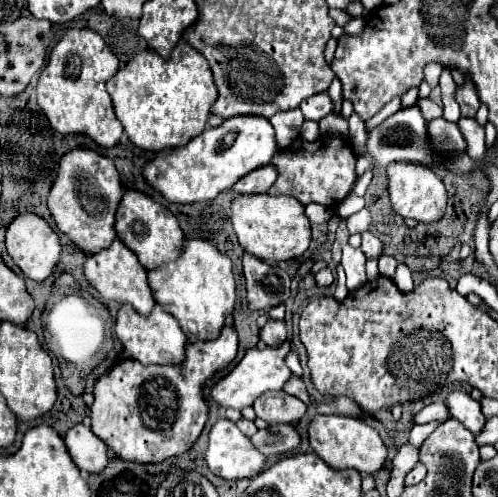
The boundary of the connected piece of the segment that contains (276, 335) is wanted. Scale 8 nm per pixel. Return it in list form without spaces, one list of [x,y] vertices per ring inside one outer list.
[[[269,319],[265,323],[265,327],[259,331],[259,337],[265,345],[269,347],[279,347],[281,343],[285,343],[287,339],[287,329],[285,329],[285,321],[275,321],[275,319]]]

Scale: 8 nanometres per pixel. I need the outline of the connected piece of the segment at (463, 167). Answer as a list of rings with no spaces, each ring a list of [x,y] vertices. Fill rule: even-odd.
[[[409,107],[409,109],[399,109],[395,115],[391,115],[389,119],[385,119],[379,127],[375,127],[369,135],[369,143],[367,143],[369,151],[367,151],[367,157],[361,157],[357,159],[357,165],[355,165],[355,171],[357,171],[357,177],[361,177],[367,169],[367,165],[389,165],[393,161],[405,161],[405,163],[421,163],[421,165],[427,165],[429,169],[433,171],[457,171],[457,173],[467,173],[473,169],[473,159],[467,155],[467,153],[457,153],[455,157],[441,157],[441,155],[435,155],[431,151],[431,145],[429,145],[429,137],[427,137],[427,121],[423,119],[419,107]]]

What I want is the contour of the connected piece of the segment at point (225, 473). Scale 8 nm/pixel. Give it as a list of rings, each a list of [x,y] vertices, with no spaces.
[[[219,419],[213,425],[205,461],[221,479],[253,479],[255,473],[269,467],[269,457],[259,453],[229,419]]]

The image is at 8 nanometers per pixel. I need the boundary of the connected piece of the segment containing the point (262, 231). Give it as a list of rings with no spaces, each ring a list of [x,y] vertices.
[[[235,195],[231,205],[231,221],[237,233],[239,245],[257,259],[271,259],[271,261],[291,261],[301,257],[309,243],[311,243],[311,223],[305,217],[305,207],[295,197],[285,195]]]

